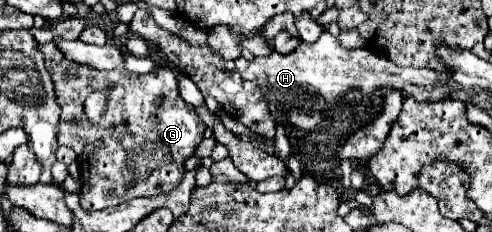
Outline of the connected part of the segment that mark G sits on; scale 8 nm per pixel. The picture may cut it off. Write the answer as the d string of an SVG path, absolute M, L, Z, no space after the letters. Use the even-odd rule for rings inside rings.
M54 43L38 45L44 53L44 61L48 67L48 73L52 73L52 81L56 85L56 101L60 103L60 123L58 123L58 145L72 147L78 165L80 165L80 181L82 181L82 195L80 205L86 211L100 211L108 209L120 203L126 203L134 197L152 197L154 193L168 193L174 187L174 181L180 177L180 171L184 169L184 161L194 155L196 143L202 141L202 133L206 125L202 119L192 111L188 103L180 99L178 87L176 87L176 71L170 71L172 67L160 65L150 73L128 73L124 69L120 71L98 71L88 65L70 63L64 59L64 55L58 51ZM104 91L108 95L106 111L102 115L100 123L90 123L84 113L84 99L94 93Z

